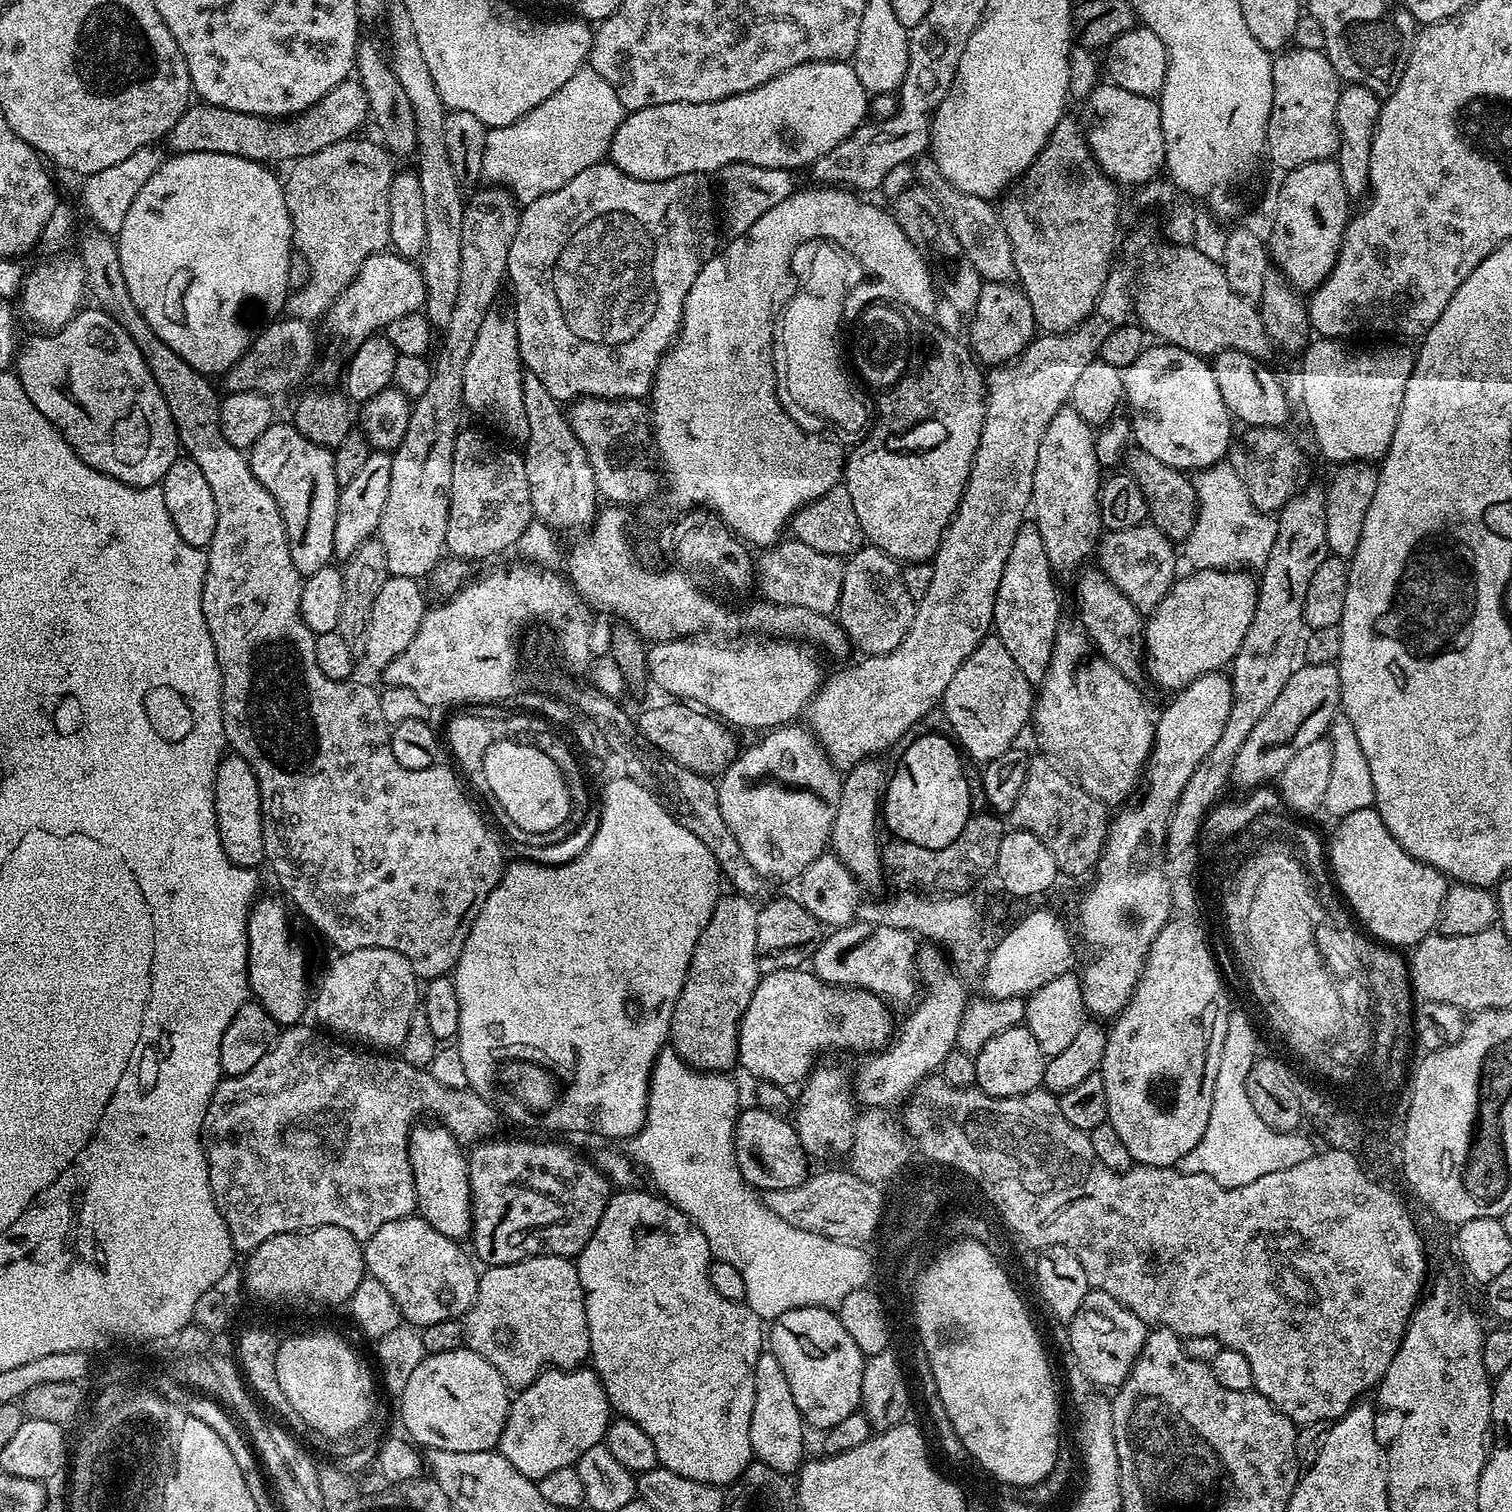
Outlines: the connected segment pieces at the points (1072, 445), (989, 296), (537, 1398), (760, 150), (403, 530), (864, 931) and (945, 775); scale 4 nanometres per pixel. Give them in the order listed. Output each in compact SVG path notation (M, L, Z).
M1065 406L1050 418L1050 426L1046 426L1046 434L1042 434L1042 446L1038 446L1030 516L1038 534L1042 534L1053 573L1061 577L1079 573L1085 567L1084 559L1097 551L1102 539L1102 465L1096 456L1096 437L1093 425L1084 421L1082 414L1072 407Z
M1012 282L981 283L978 302L970 314L970 320L972 325L969 323L966 328L967 343L972 356L984 366L999 366L1015 360L1021 356L1027 344L1032 343L1038 332L1034 310L1023 288Z
M581 1366L567 1370L545 1370L534 1383L519 1389L511 1397L508 1406L508 1417L500 1435L500 1451L528 1480L541 1480L554 1470L571 1468L590 1446L601 1443L608 1432L610 1423L610 1405L608 1395L602 1382L591 1367Z
M823 60L794 66L749 92L734 94L718 102L666 102L629 111L612 135L607 159L630 178L665 180L691 172L719 173L732 163L748 163L764 168L807 169L822 154L830 154L868 116L870 93L858 82L851 63Z
M484 186L471 197L467 197L462 214L462 278L458 282L458 298L451 311L448 328L442 332L444 341L435 349L436 364L431 365L432 377L430 386L422 395L415 397L408 413L408 429L402 442L391 453L390 495L386 498L386 506L382 510L378 539L382 550L386 550L386 564L393 576L420 580L440 560L440 555L446 552L446 526L450 514L450 490L454 474L454 442L458 425L456 411L462 408L463 401L463 368L469 361L470 350L475 339L485 331L485 325L490 320L488 307L496 300L503 285L508 270L510 246L514 242L514 234L518 230L521 209L518 201L507 188L499 186Z
M853 922L829 931L821 939L810 958L810 968L825 984L855 987L882 996L891 1003L906 1004L916 994L915 941L913 933L902 929Z
M928 732L917 740L909 739L908 749L901 754L896 769L893 772L891 769L890 779L882 797L882 820L883 823L884 820L888 823L891 835L897 840L914 842L923 848L941 848L950 846L950 842L963 836L969 827L968 815L972 812L972 792L968 789L968 776L964 773L964 764L960 761L961 753L957 745L947 735L945 736Z

